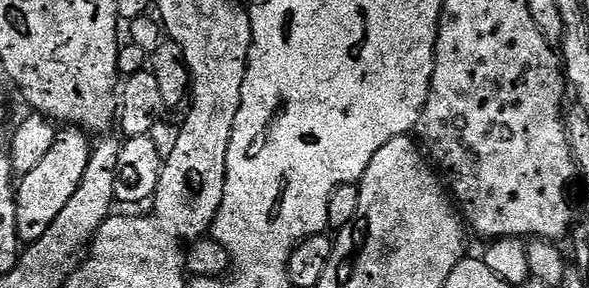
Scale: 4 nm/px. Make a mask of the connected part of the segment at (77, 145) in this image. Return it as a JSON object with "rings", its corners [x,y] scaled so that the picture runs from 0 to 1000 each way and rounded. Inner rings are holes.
{"rings":[[[131,441],[107,444],[100,458],[95,497],[88,497],[88,514],[81,521],[81,542],[65,576],[54,580],[54,594],[36,604],[27,642],[31,663],[27,788],[31,792],[34,830],[41,844],[68,830],[68,816],[75,816],[75,802],[81,802],[81,788],[88,788],[88,774],[95,764],[95,747],[102,747],[102,733],[109,733],[115,691],[122,691],[124,670],[129,667],[129,649],[136,649],[136,608],[143,608],[143,580],[149,580],[154,514],[154,479],[141,451]]]}

